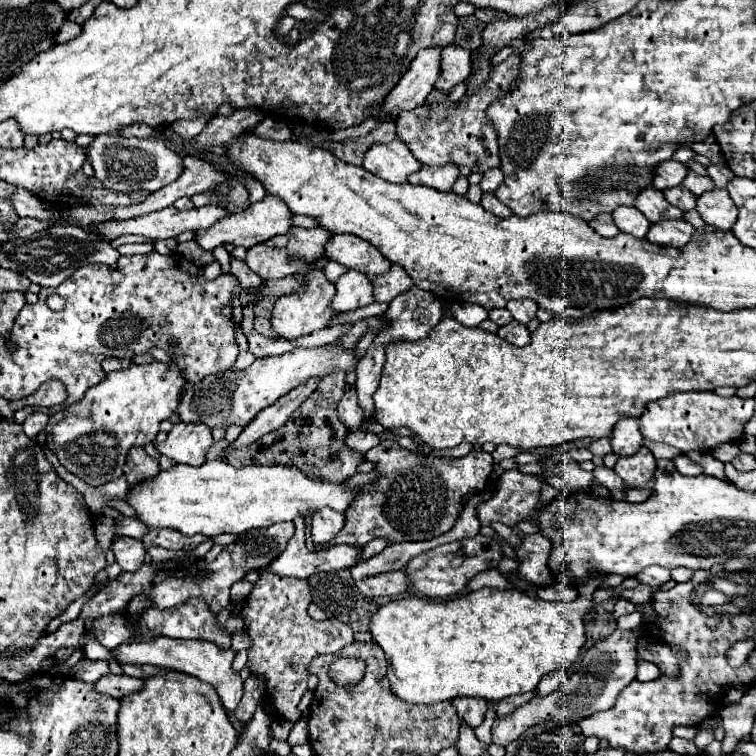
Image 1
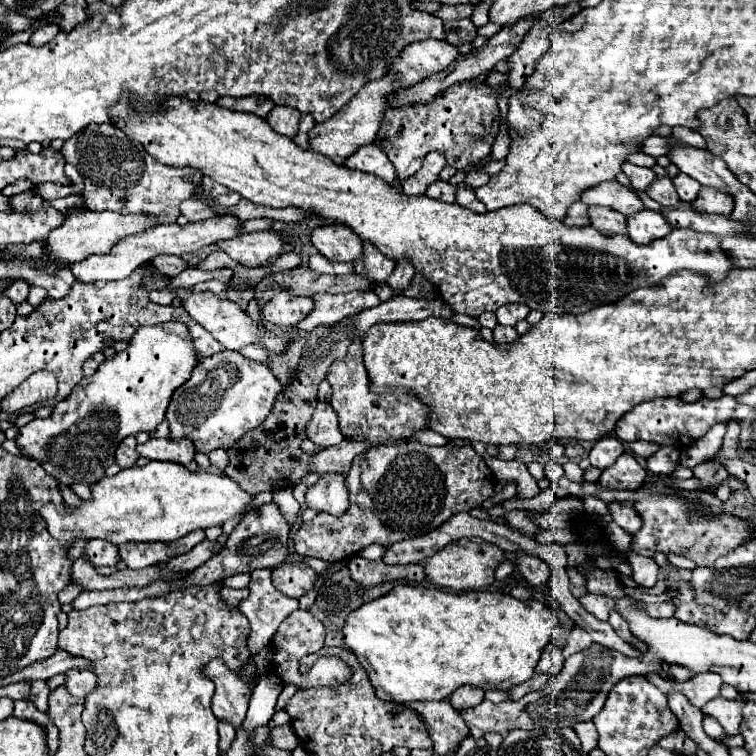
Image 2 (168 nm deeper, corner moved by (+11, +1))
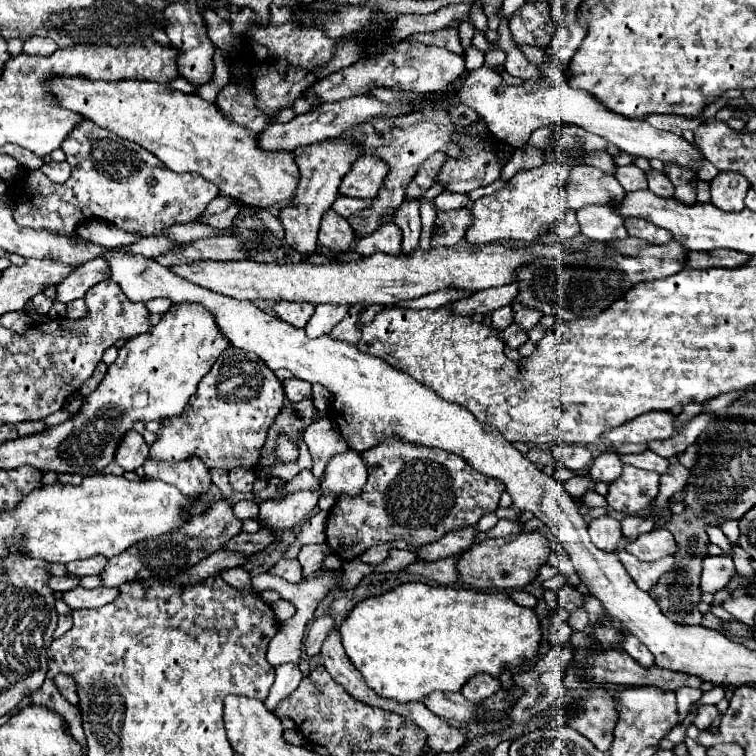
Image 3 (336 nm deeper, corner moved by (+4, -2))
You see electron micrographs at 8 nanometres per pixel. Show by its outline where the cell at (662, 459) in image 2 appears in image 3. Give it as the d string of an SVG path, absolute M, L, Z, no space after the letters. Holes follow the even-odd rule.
M644 451L644 453L640 453L640 455L620 455L620 459L622 459L624 463L630 463L630 465L638 467L638 469L656 471L656 473L660 473L660 475L666 473L668 467L670 467L668 459L664 459L664 457L660 457L660 455L652 453L652 451Z

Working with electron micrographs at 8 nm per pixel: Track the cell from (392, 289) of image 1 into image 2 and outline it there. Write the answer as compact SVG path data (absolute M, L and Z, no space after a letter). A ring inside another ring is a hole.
M363 242L363 250L365 252L363 252L361 261L365 264L365 274L369 274L369 278L373 278L373 282L377 282L379 286L385 284L387 278L389 278L389 274L395 268L395 260L389 258L389 256L385 256L371 242Z

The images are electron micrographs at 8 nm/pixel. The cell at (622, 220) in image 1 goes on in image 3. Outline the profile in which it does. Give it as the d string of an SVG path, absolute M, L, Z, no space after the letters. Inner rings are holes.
M588 205L584 209L578 209L578 223L580 233L594 241L614 241L614 239L626 239L626 217L620 217L612 207L608 205Z

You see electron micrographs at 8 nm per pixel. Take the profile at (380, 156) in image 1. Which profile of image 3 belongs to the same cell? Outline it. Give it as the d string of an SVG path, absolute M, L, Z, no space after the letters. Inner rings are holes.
M360 157L354 161L352 171L340 183L340 195L348 197L376 197L384 177L388 175L388 165L376 161L376 157Z

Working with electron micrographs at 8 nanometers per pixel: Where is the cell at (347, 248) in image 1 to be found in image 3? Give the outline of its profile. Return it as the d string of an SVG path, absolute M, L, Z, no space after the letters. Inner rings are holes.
M328 211L322 217L318 241L332 253L338 253L338 251L346 253L346 251L352 251L356 237L354 237L354 229L344 217L336 215L334 211Z

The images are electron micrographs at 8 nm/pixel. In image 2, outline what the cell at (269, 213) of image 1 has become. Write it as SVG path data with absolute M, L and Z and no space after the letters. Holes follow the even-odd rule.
M225 214L225 216L217 216L217 218L209 218L203 222L187 222L183 226L173 224L173 226L153 226L147 228L139 234L131 234L121 238L119 242L115 242L115 246L111 248L109 254L91 254L89 258L85 258L85 262L77 262L77 266L73 266L73 276L79 282L97 282L97 280L123 280L127 278L135 268L139 268L145 262L151 262L155 256L159 254L185 254L185 252L195 252L201 250L205 246L211 246L219 240L227 240L227 238L235 238L239 236L237 226L241 224L239 218Z

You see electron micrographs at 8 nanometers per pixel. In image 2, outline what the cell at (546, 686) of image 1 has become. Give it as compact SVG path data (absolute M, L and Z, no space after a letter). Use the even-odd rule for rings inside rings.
M551 642L543 650L543 656L537 664L537 674L545 674L545 672L547 674L559 674L563 668L563 662L565 662L565 658L561 654L561 648L555 642Z

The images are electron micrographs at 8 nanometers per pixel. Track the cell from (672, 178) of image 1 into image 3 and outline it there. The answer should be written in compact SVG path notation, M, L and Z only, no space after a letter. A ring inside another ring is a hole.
M636 165L618 167L616 169L616 179L624 185L626 191L640 191L640 189L646 189L648 187L646 173L642 169L638 169Z

